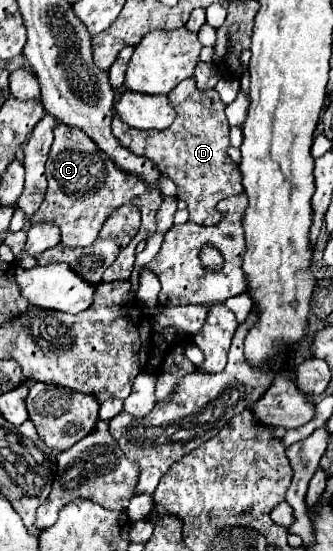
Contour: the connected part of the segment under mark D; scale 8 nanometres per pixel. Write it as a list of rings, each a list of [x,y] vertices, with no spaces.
[[[194,78],[180,82],[168,94],[178,116],[174,124],[162,132],[158,130],[134,130],[118,120],[118,114],[112,116],[114,136],[138,156],[150,158],[162,174],[166,174],[178,186],[176,198],[188,204],[190,222],[200,226],[216,224],[218,210],[216,204],[224,198],[236,196],[242,192],[242,174],[226,154],[230,146],[228,138],[228,120],[224,116],[226,104],[220,100],[216,90],[198,90]]]

